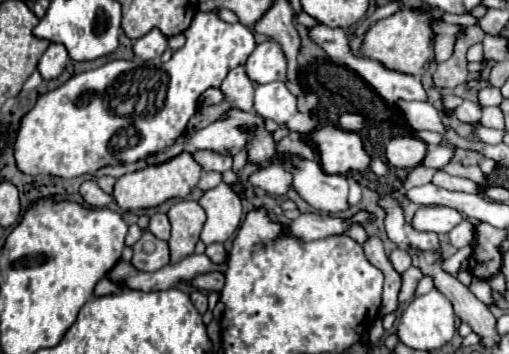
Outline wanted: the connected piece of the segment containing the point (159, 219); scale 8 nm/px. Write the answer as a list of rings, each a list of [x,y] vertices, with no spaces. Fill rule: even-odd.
[[[154,214],[154,216],[150,218],[148,230],[150,230],[156,238],[160,238],[160,240],[168,240],[168,238],[170,238],[170,230],[172,230],[168,216],[166,216],[166,214]]]

